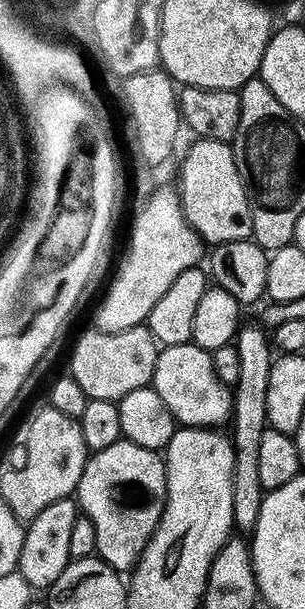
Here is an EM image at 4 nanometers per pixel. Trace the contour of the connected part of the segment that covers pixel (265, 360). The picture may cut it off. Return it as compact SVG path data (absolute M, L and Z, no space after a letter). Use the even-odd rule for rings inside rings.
M240 325L239 333L233 343L240 358L241 376L237 376L233 387L233 417L230 419L230 437L235 447L233 464L233 520L234 529L239 532L254 531L257 516L261 516L264 488L257 469L257 455L260 450L261 436L269 429L265 412L265 391L269 388L269 372L273 361L273 346L269 334L262 325Z

